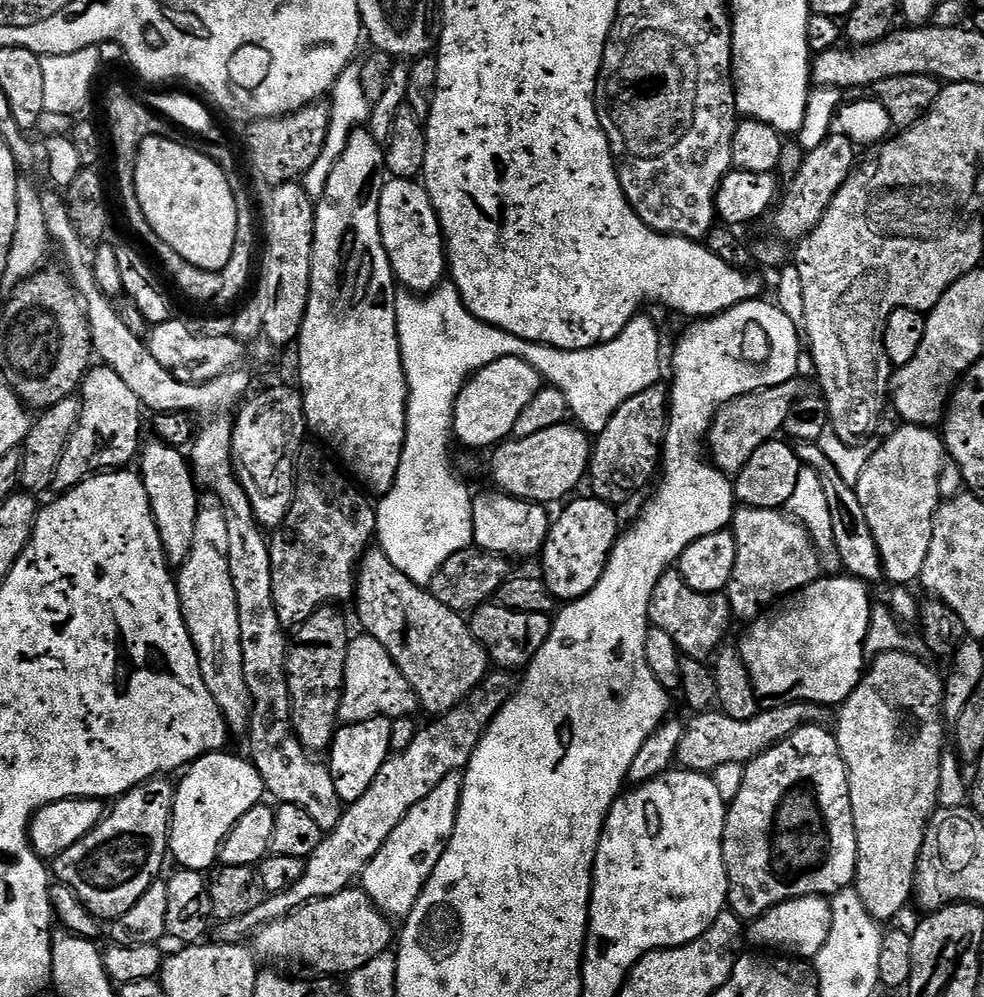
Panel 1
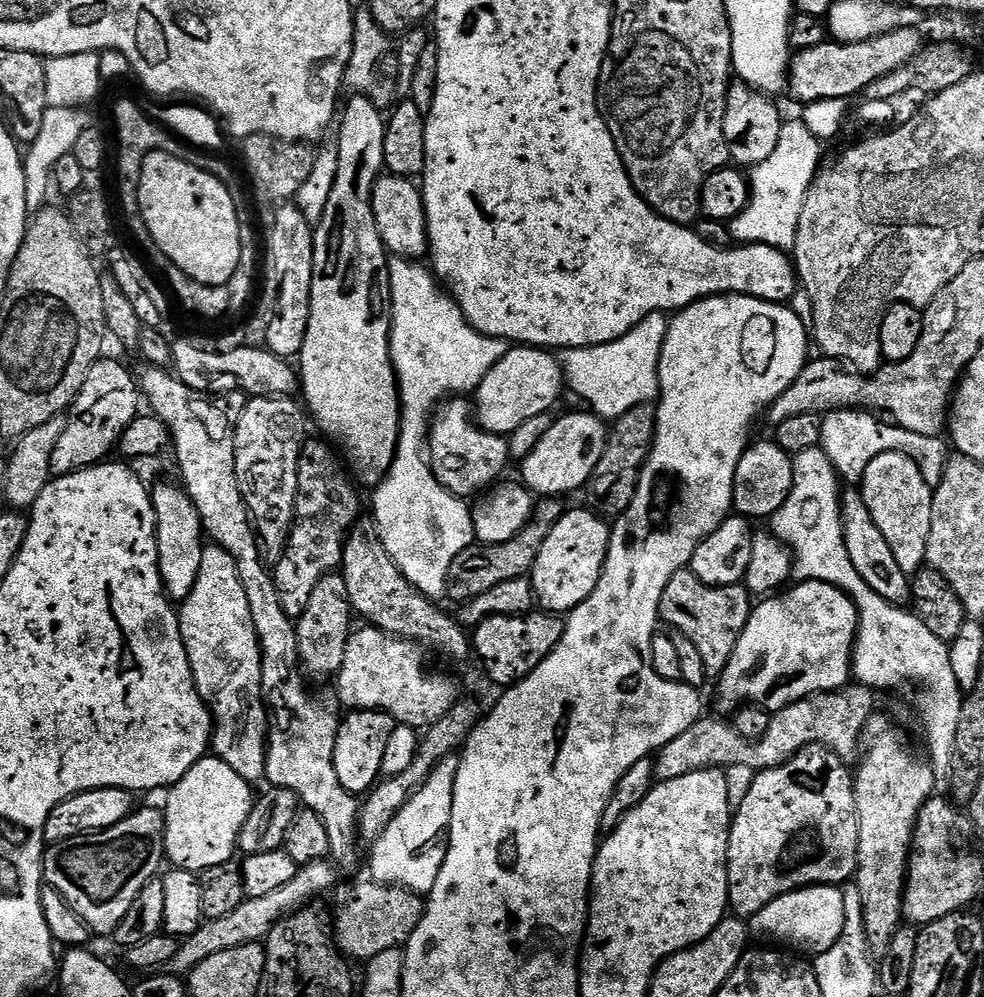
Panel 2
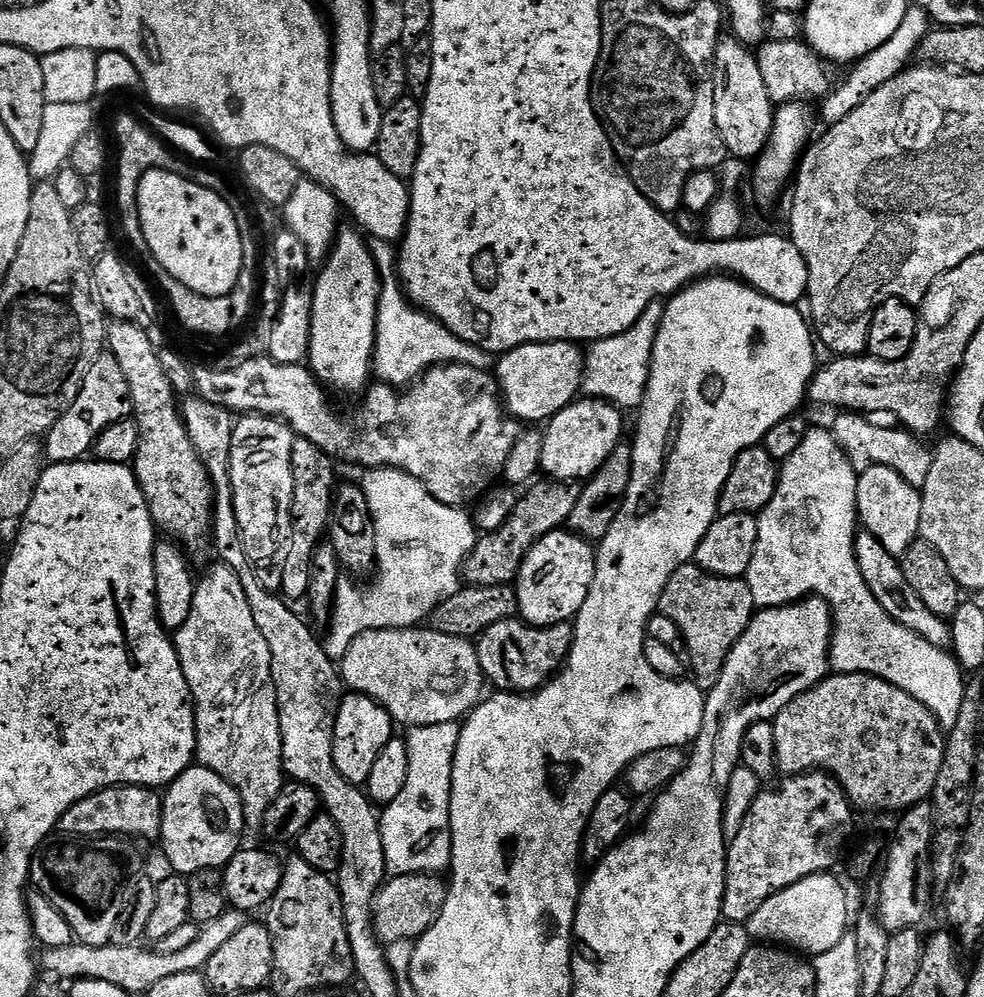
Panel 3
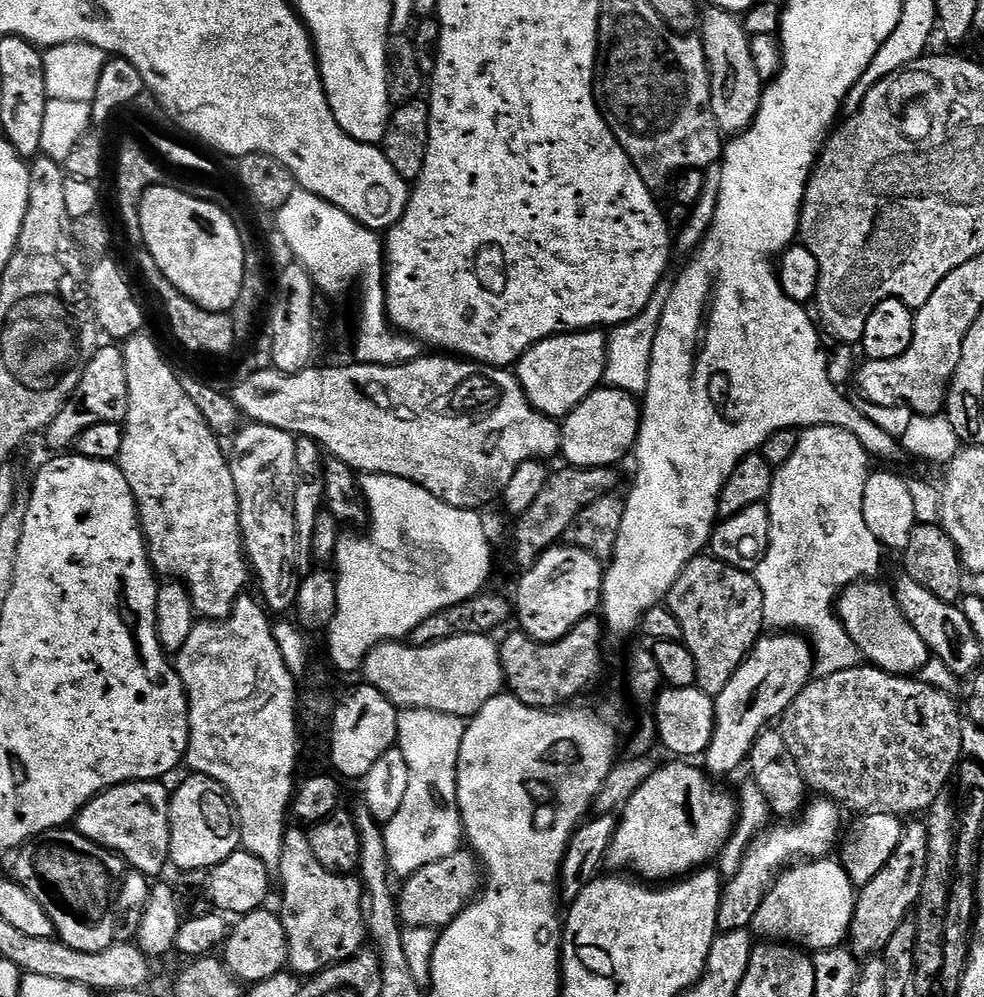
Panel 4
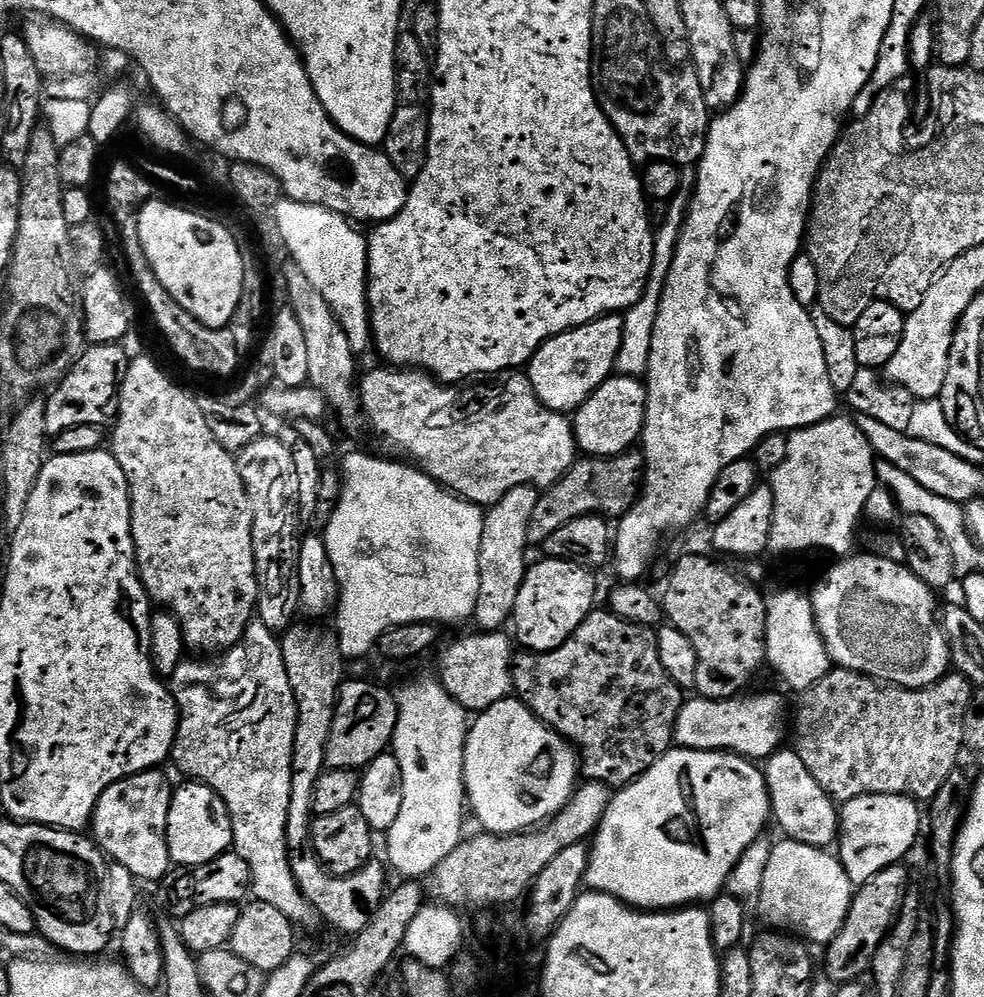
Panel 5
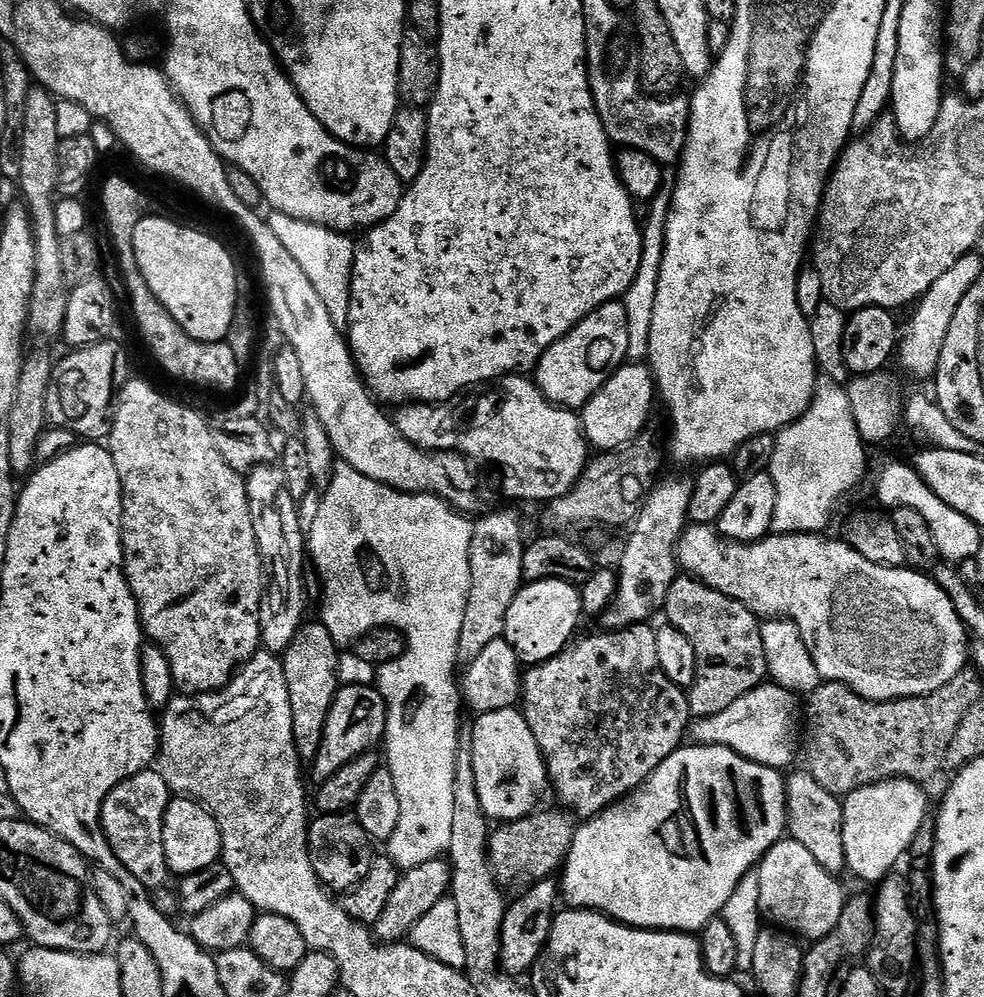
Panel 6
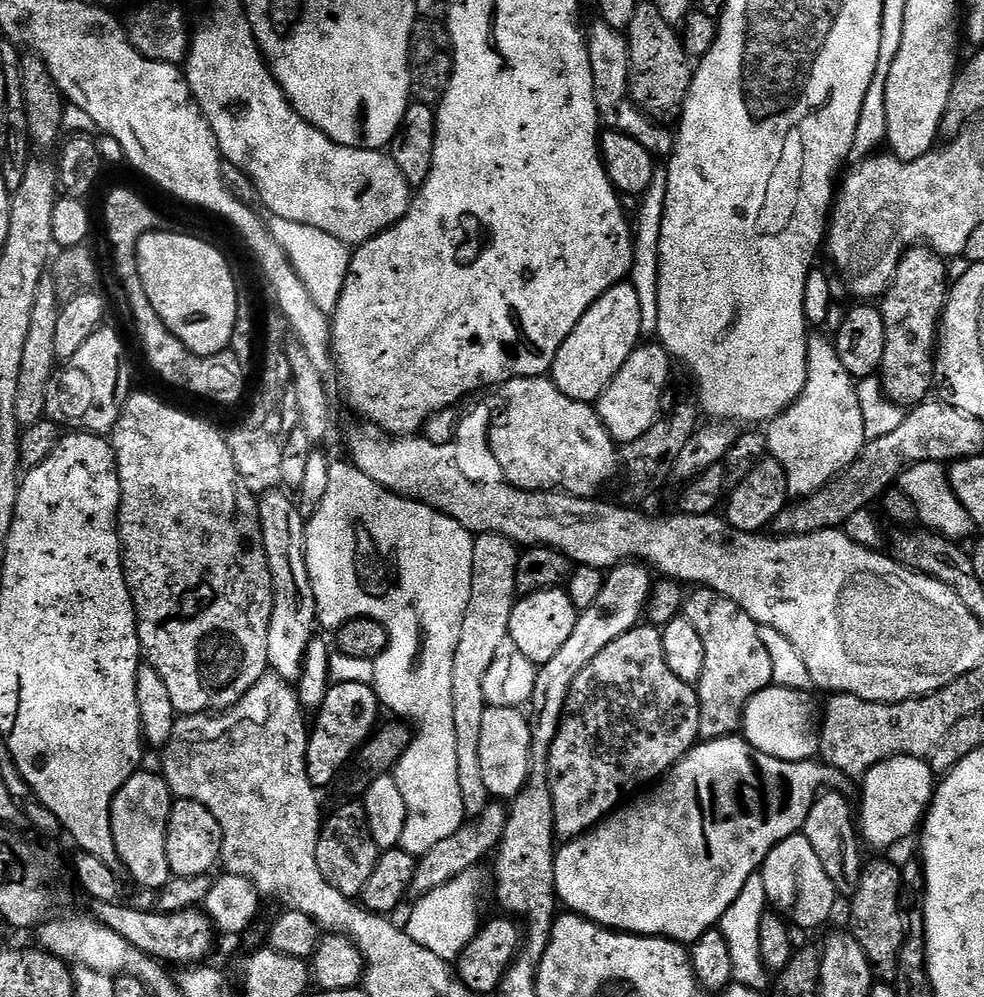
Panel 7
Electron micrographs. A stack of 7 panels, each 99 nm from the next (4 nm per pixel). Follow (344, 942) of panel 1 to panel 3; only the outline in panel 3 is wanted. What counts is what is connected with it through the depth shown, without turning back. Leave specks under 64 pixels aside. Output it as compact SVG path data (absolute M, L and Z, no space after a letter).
M411 872L408 876L393 875L384 881L380 892L376 895L376 913L374 926L380 943L387 946L394 942L420 939L420 936L438 918L442 906L446 902L448 884L440 881L441 877L426 872Z

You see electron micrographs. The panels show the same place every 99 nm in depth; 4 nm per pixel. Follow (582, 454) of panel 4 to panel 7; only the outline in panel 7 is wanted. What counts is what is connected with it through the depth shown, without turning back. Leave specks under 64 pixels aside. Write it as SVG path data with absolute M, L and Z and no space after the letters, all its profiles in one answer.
M644 342L633 350L630 358L626 358L622 370L614 374L610 386L595 401L594 407L617 445L623 446L634 442L634 438L642 438L642 434L646 434L646 430L650 430L650 426L654 426L654 422L660 419L660 403L664 400L672 367L674 361L663 344Z

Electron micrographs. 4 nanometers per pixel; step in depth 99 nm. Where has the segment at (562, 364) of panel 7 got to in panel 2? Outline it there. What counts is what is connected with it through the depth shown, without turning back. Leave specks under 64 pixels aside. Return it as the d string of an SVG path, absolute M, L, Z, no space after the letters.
M512 346L508 353L482 378L474 393L474 419L490 434L511 437L522 422L538 418L538 414L552 412L560 395L566 392L564 370L559 359L551 351L539 346Z

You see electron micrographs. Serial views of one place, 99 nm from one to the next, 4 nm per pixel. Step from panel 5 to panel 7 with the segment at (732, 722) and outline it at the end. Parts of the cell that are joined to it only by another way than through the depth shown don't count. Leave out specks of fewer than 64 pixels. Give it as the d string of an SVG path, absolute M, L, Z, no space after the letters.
M764 688L750 702L744 711L742 735L748 743L753 744L762 754L770 754L779 760L810 760L819 753L820 738L816 731L817 721L812 721L812 700L808 692L799 692L789 688Z

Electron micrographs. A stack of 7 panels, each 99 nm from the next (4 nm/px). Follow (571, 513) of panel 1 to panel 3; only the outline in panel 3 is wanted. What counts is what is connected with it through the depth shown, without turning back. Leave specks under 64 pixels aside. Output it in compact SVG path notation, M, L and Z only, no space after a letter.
M557 530L546 534L530 550L520 567L520 574L514 581L518 594L519 619L525 620L539 628L566 624L575 621L576 615L582 610L582 602L586 602L586 594L590 594L590 586L596 573L596 548L589 541L583 540L571 530Z

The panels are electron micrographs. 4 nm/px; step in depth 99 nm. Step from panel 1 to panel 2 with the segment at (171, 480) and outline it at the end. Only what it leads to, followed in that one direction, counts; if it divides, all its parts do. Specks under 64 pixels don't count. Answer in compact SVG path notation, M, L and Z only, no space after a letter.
M179 483L160 484L156 489L151 489L150 495L156 511L156 549L160 559L160 577L168 599L182 602L190 598L190 590L194 590L194 582L198 582L206 533L194 502Z

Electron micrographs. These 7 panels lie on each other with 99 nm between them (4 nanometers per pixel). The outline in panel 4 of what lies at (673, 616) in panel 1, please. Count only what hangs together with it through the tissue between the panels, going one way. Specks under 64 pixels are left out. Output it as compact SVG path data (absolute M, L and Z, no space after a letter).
M711 554L696 556L678 574L674 586L670 586L666 597L666 607L678 618L678 626L682 626L683 643L694 654L694 666L698 666L696 687L701 692L715 698L726 690L726 682L734 678L738 666L752 652L752 647L765 631L764 611L762 610L762 590L758 586L755 575L743 568L735 568L726 562L716 559Z

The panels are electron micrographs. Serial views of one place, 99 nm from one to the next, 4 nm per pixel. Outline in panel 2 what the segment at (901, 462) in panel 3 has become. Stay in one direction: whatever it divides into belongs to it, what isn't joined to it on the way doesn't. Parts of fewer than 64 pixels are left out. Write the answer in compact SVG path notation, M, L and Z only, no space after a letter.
M843 408L827 412L821 417L819 445L835 466L837 475L848 484L861 483L866 467L879 454L902 453L915 461L927 484L934 488L942 480L950 459L949 445L943 440L940 436L917 434L898 424L884 424L875 413L865 409Z

